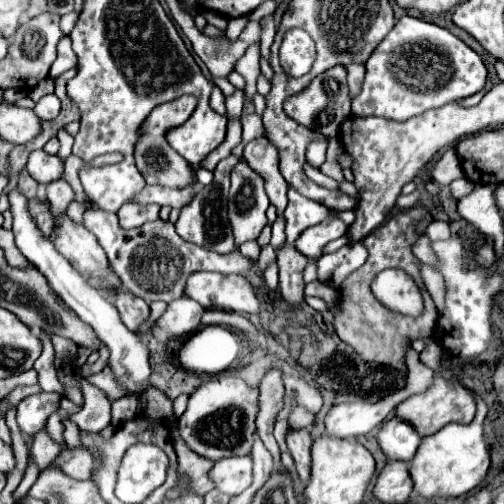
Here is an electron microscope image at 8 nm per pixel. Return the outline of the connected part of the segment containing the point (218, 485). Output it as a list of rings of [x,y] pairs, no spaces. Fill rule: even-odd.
[[[230,456],[218,460],[210,472],[214,488],[228,496],[238,496],[252,484],[252,458],[250,456]]]

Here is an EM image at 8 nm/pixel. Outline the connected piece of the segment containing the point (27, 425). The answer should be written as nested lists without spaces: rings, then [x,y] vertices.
[[[40,392],[34,396],[24,398],[18,404],[18,426],[26,436],[34,436],[46,426],[46,420],[52,412],[60,408],[62,394],[58,392]]]

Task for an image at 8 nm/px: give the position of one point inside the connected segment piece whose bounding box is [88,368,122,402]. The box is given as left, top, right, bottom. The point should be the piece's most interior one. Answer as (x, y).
(104, 380)

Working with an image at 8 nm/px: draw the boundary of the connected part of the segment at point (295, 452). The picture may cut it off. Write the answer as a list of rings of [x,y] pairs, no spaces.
[[[306,428],[288,430],[286,444],[288,444],[288,450],[294,458],[294,466],[296,466],[300,480],[308,482],[308,478],[310,478],[310,448],[312,448],[310,432]]]

